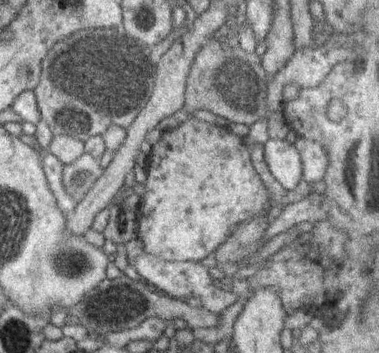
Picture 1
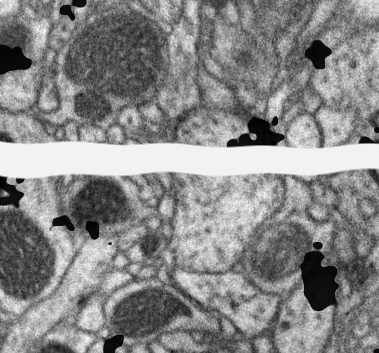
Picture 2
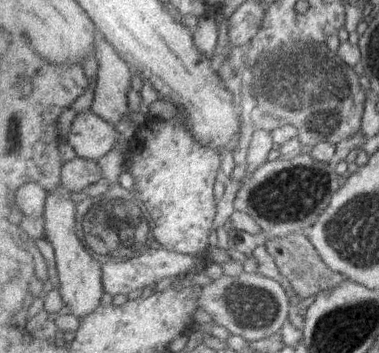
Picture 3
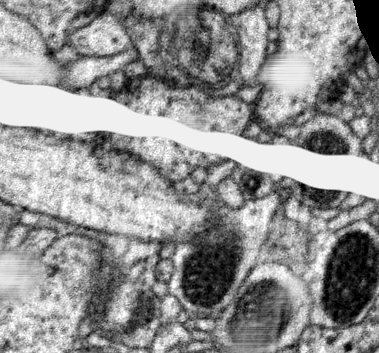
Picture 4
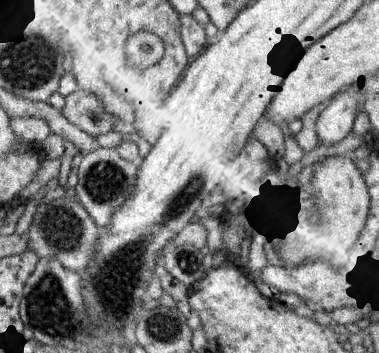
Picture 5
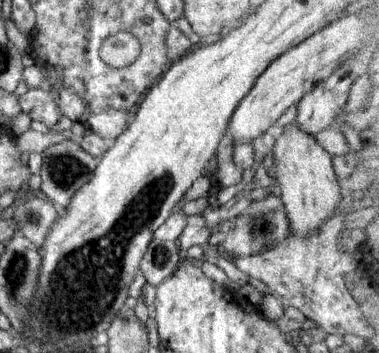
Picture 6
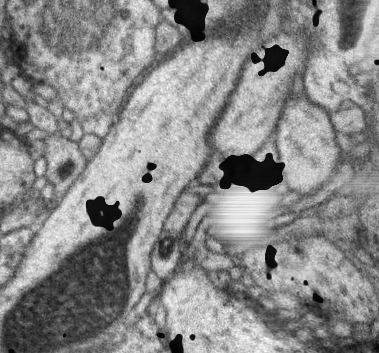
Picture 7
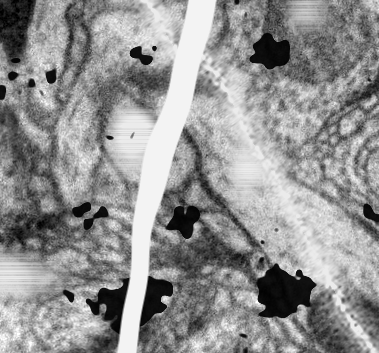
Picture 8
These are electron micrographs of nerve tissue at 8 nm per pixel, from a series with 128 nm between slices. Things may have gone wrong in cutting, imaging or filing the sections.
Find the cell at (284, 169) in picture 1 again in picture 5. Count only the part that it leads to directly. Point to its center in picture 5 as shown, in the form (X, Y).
(335, 123)

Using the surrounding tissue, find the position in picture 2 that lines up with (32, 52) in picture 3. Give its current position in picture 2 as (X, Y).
(374, 47)

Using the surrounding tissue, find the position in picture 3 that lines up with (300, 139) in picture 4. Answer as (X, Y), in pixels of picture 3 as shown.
(236, 289)

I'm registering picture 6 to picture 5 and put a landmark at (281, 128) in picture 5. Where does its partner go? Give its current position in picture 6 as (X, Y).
(254, 126)

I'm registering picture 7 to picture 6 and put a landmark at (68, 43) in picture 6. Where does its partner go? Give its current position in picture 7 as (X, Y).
(58, 43)

